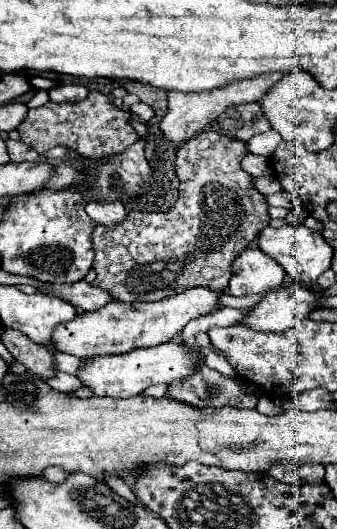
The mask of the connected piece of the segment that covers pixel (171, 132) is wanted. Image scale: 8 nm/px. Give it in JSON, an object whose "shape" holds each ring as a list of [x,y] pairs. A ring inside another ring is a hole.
{"shape":[[[269,72],[257,78],[243,78],[243,80],[233,80],[227,86],[221,88],[213,88],[213,90],[205,90],[205,92],[169,92],[169,108],[165,118],[161,120],[161,130],[165,134],[167,140],[171,142],[185,142],[191,136],[195,136],[197,132],[201,132],[211,120],[215,120],[219,114],[223,114],[227,108],[237,106],[237,104],[245,104],[245,102],[255,102],[259,98],[263,98],[267,94],[267,90],[271,90],[285,74],[281,72]]]}

